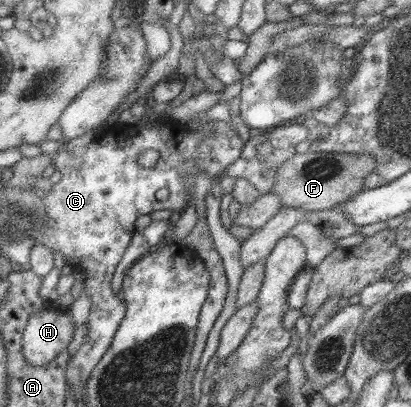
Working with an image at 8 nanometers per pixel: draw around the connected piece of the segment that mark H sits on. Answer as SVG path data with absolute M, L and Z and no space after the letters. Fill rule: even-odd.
M68 309L39 310L29 314L25 329L21 334L21 355L25 363L31 366L43 366L67 349L72 341L74 322Z

